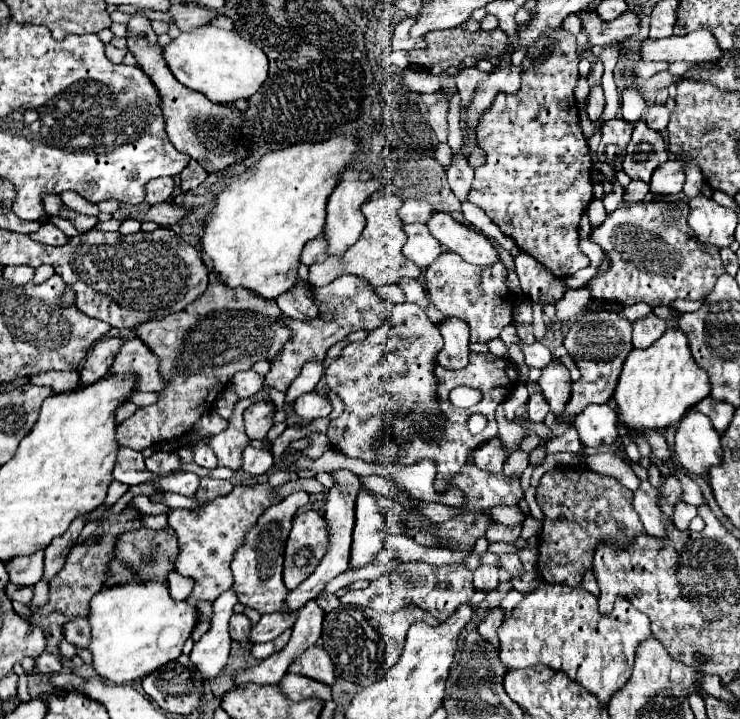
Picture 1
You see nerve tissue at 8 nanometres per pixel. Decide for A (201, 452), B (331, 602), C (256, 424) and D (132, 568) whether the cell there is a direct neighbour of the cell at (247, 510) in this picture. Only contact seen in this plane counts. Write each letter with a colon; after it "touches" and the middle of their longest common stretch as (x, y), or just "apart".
A: apart
B: apart
C: apart
D: touches (177, 543)

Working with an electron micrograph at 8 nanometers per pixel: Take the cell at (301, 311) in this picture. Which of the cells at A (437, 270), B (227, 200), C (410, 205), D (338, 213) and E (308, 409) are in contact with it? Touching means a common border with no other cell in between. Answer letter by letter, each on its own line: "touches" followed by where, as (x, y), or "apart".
A: apart
B: touches (287, 291)
C: apart
D: apart
E: apart

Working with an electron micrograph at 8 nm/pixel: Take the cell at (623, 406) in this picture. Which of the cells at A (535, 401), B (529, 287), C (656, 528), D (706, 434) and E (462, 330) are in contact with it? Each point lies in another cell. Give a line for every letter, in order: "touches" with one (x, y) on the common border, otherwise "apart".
A: apart
B: apart
C: apart
D: touches (684, 415)
E: apart

